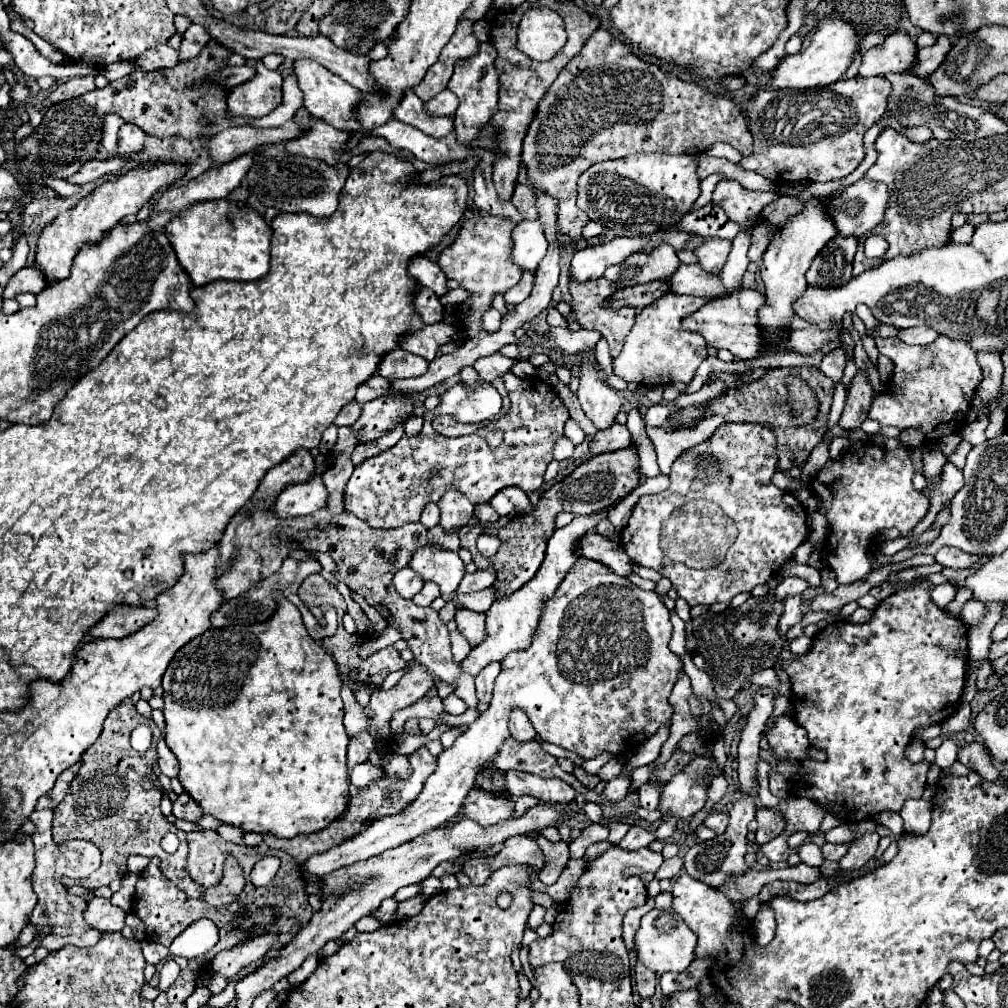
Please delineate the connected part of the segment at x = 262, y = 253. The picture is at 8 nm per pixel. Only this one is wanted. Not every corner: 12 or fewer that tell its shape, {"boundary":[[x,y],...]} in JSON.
{"boundary":[[201,202],[165,226],[195,286],[259,280],[271,226]]}

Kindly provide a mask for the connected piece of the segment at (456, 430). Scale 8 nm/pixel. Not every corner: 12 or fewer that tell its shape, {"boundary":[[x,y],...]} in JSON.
{"boundary":[[437,416],[433,428],[443,436],[471,434],[479,424],[461,424],[451,416]]}

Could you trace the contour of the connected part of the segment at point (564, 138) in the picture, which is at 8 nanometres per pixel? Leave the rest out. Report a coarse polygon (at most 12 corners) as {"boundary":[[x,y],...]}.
{"boundary":[[599,28],[523,140],[581,238],[577,178],[635,152],[751,154],[731,100]]}

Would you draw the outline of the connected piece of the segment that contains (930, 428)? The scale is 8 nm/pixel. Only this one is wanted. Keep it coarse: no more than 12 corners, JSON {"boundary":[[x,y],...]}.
{"boundary":[[875,338],[893,360],[869,418],[929,442],[967,422],[983,380],[967,340]]}

